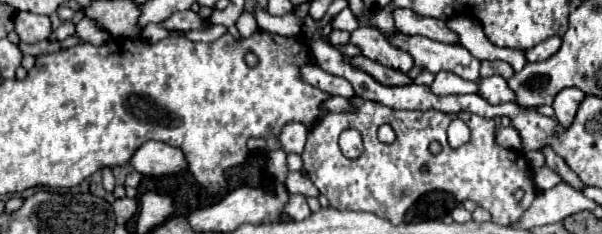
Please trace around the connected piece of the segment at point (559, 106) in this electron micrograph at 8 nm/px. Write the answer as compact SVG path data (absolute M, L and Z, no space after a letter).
M564 88L564 90L560 90L556 94L556 98L554 98L554 104L552 104L552 108L556 112L556 120L562 126L570 126L582 100L584 100L584 92L580 92L578 88Z

